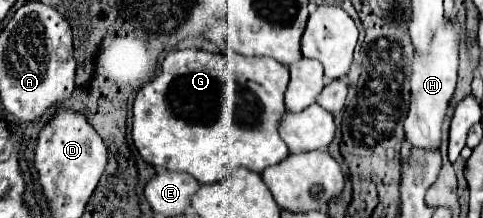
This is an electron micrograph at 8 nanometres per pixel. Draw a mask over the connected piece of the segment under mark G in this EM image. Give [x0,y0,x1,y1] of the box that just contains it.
[132,50,288,184]

